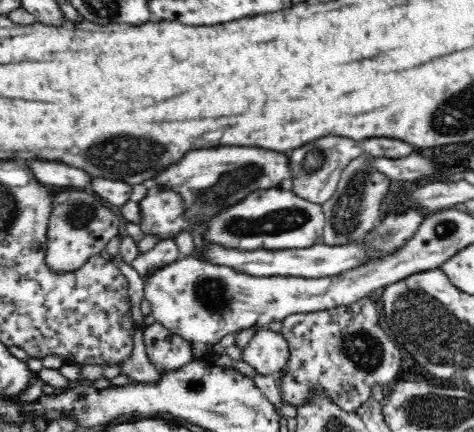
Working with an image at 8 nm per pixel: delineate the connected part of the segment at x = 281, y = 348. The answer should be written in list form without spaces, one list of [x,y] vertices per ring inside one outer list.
[[[266,328],[256,331],[242,356],[260,375],[277,375],[285,368],[290,354],[286,338]]]

